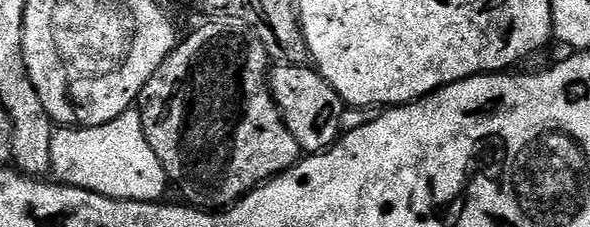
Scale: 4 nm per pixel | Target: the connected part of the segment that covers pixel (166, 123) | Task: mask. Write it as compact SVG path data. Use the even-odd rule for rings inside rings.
M207 21L186 39L187 36L157 73L149 77L139 94L137 110L145 137L174 190L176 187L190 206L218 211L238 203L259 184L290 169L299 162L301 152L271 95L269 52L258 34L234 23Z

